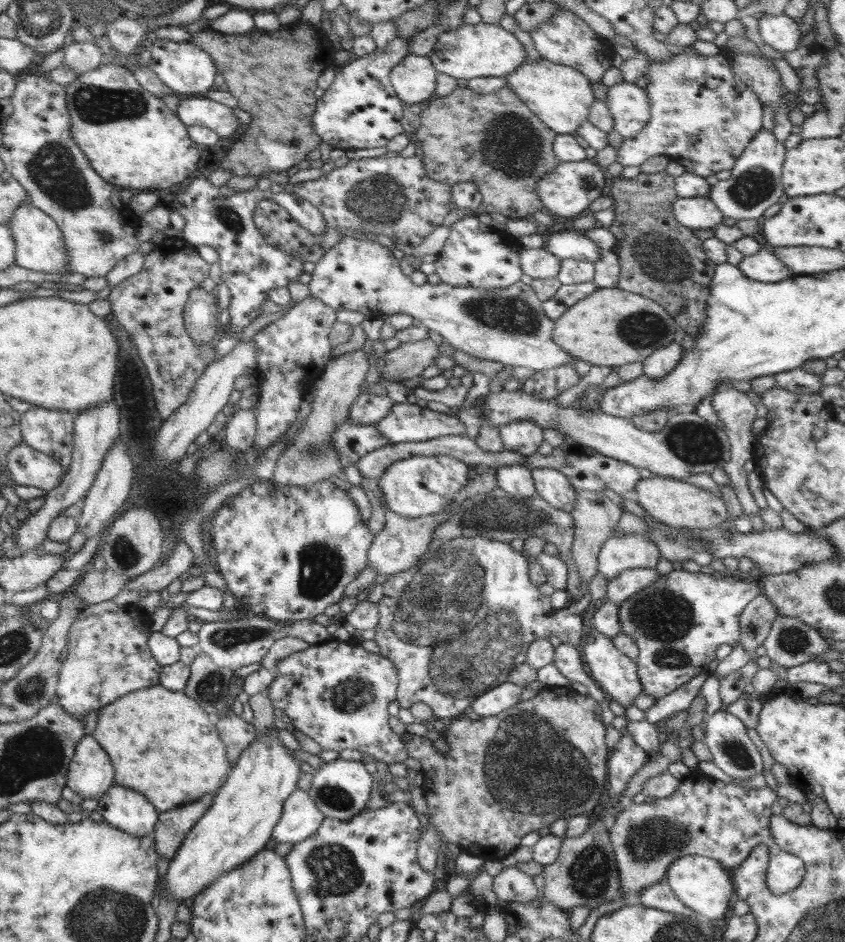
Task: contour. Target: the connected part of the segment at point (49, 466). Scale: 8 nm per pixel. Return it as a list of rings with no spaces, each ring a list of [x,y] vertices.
[[[24,440],[8,454],[8,469],[11,479],[19,486],[33,486],[48,492],[57,488],[65,470],[51,456],[44,455],[28,446]]]

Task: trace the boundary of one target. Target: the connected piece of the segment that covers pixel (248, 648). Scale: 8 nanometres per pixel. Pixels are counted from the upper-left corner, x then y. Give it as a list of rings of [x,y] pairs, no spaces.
[[[247,612],[238,620],[207,622],[200,627],[197,635],[199,638],[197,652],[204,652],[206,656],[210,656],[210,660],[216,666],[228,668],[232,671],[238,670],[242,666],[248,666],[248,664],[260,662],[273,642],[285,636],[300,638],[310,645],[324,643],[332,638],[324,625],[312,620],[284,623],[278,620],[268,620],[268,618],[262,618],[262,616],[254,616],[254,614]]]

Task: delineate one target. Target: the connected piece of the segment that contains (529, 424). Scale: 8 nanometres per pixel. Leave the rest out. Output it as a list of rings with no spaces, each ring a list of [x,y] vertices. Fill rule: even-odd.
[[[516,419],[499,426],[499,435],[502,439],[505,450],[518,452],[524,456],[538,453],[539,446],[544,442],[542,427],[532,419]]]

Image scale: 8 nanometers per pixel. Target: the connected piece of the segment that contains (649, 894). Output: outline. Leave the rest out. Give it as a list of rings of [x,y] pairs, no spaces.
[[[666,878],[644,887],[640,891],[637,902],[642,904],[642,906],[657,908],[658,910],[671,912],[672,914],[686,914],[686,916],[692,916],[694,914],[696,916],[694,911],[690,910],[686,904],[678,900],[678,897],[672,892]]]

